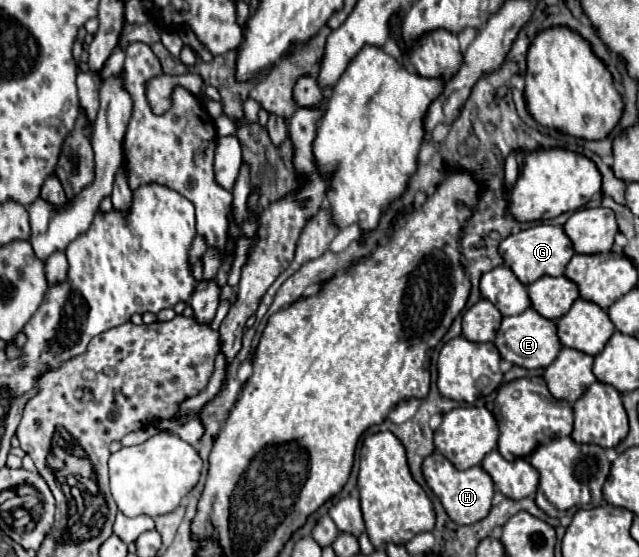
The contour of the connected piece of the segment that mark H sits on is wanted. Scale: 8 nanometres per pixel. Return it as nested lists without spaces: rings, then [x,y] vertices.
[[[435,450],[431,456],[427,456],[423,460],[421,470],[423,470],[427,486],[441,500],[447,516],[455,524],[475,524],[489,514],[495,488],[493,488],[493,482],[489,478],[489,474],[483,472],[481,466],[473,466],[473,468],[467,468],[467,470],[455,470],[455,466],[447,458],[443,458],[443,454],[439,454]]]

